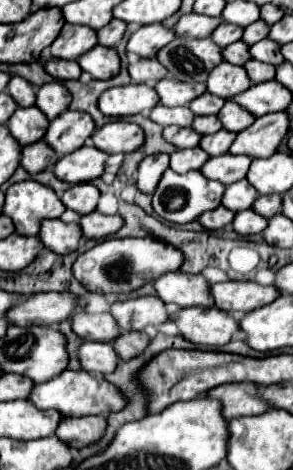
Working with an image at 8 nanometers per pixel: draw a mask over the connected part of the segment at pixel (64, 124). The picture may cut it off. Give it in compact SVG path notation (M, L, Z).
M65 111L61 117L51 121L45 141L59 153L59 157L63 157L83 147L91 133L95 133L95 121L91 121L89 113Z

